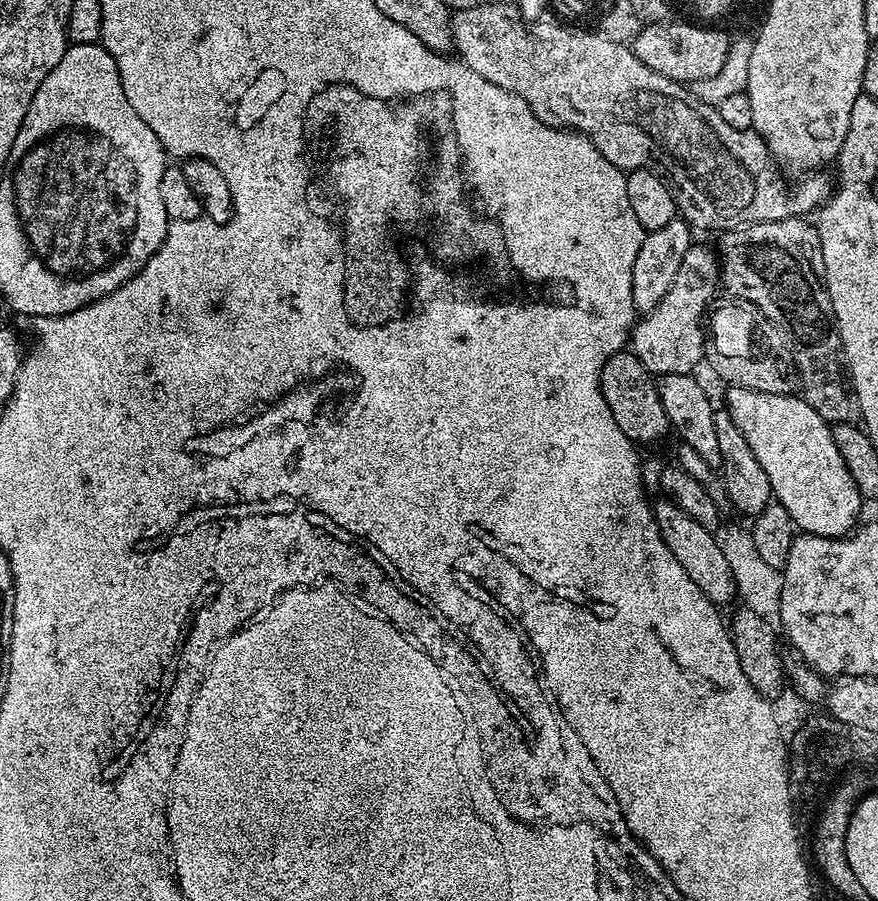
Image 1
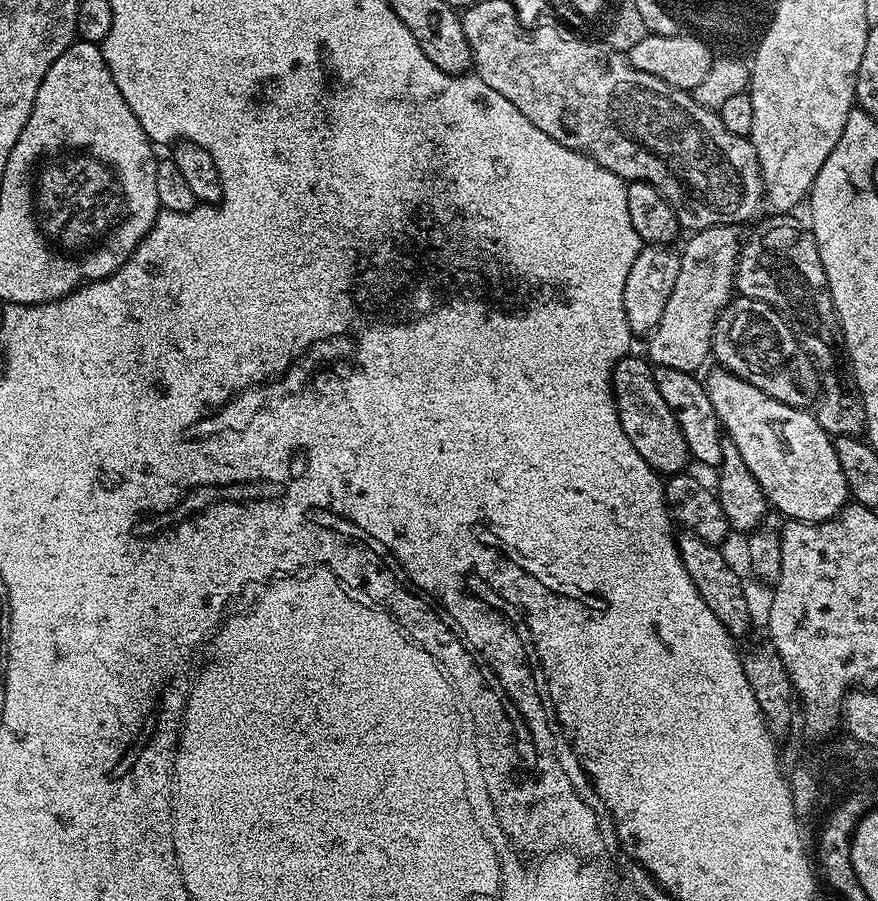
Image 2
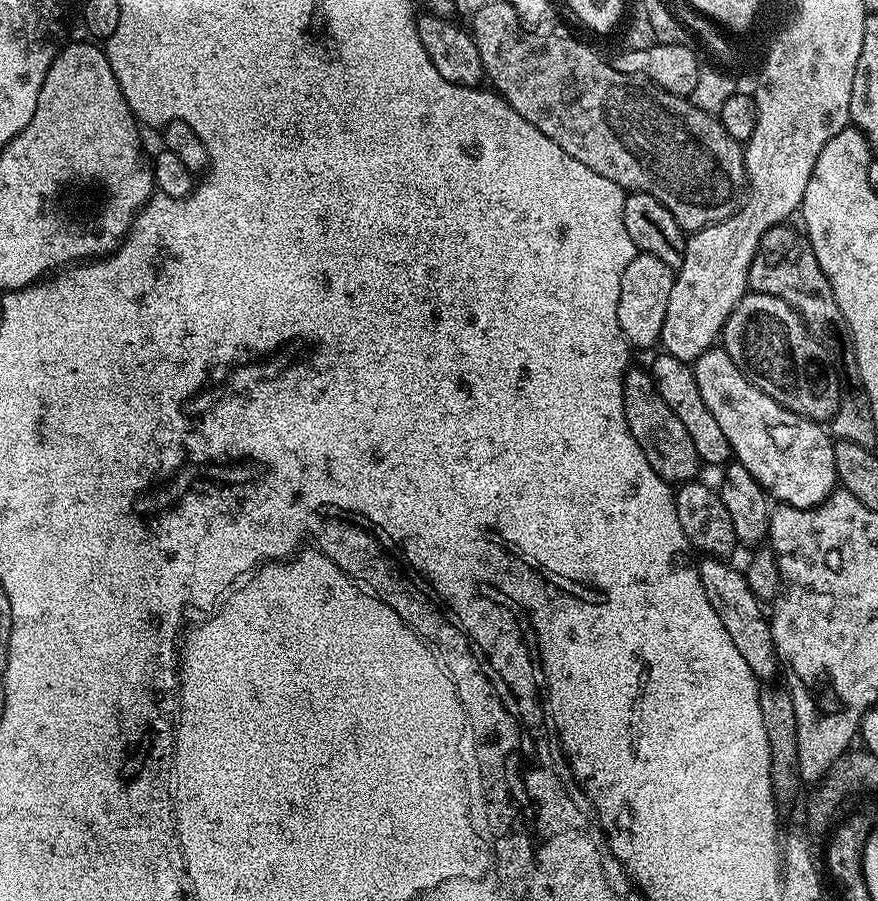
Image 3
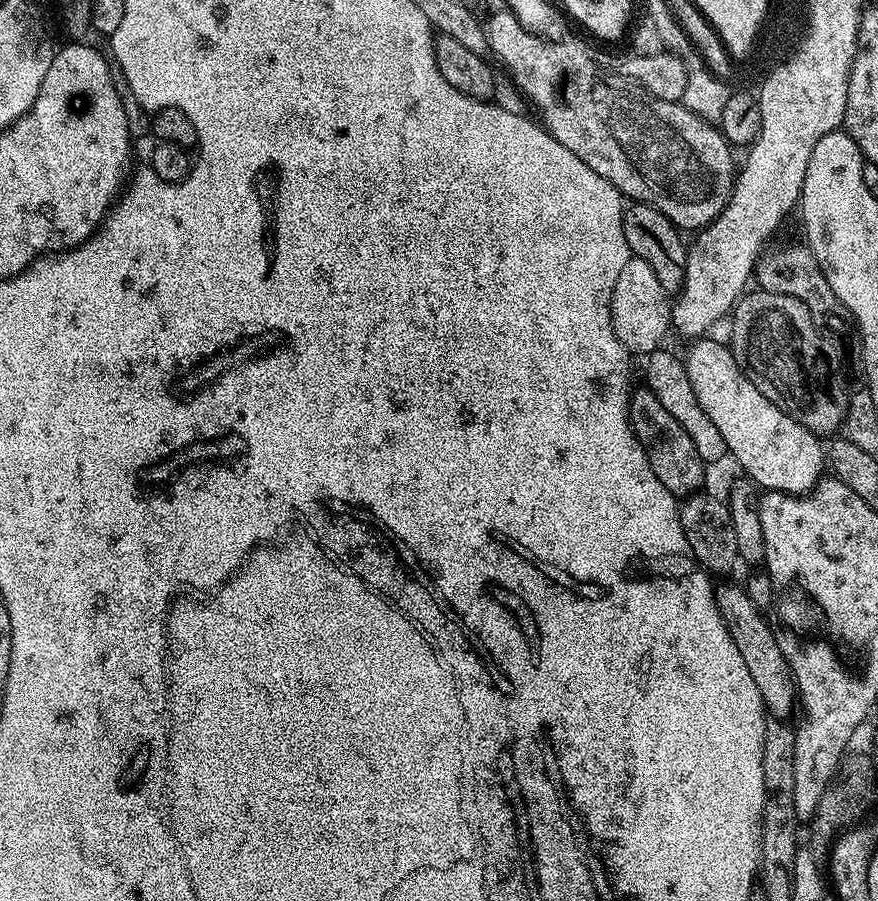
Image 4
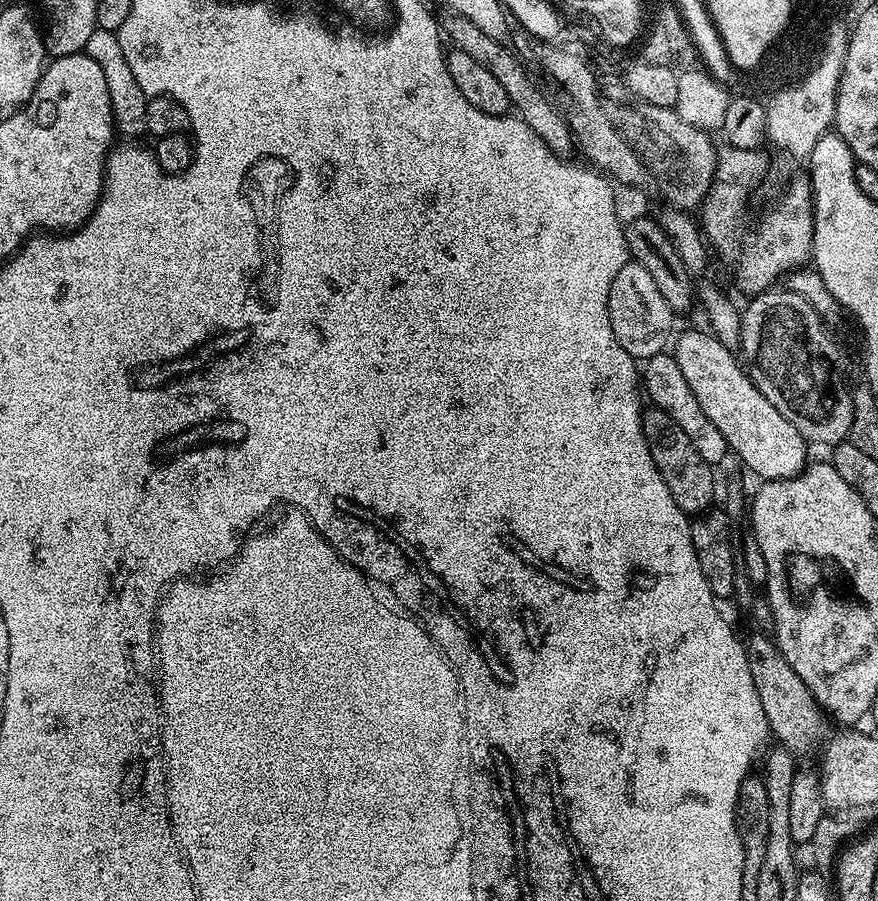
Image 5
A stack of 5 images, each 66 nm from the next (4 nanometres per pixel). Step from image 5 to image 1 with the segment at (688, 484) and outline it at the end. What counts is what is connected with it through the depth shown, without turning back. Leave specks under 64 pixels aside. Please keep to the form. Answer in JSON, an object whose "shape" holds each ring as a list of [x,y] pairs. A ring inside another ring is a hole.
{"shape":[[[631,350],[606,358],[600,371],[602,398],[606,398],[606,406],[610,406],[614,422],[618,422],[618,427],[622,429],[622,434],[626,434],[626,438],[640,446],[652,444],[670,432],[666,410],[662,410],[662,402],[658,398],[656,381],[657,377],[649,372],[648,367]]]}

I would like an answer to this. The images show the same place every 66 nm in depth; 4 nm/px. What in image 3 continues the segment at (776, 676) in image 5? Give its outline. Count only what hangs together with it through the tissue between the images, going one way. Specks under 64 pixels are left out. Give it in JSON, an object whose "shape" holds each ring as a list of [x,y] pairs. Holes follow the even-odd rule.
{"shape":[[[704,558],[701,561],[696,564],[696,569],[702,582],[702,590],[706,590],[710,606],[714,606],[714,614],[718,614],[722,626],[726,626],[726,634],[730,634],[738,654],[746,658],[746,666],[750,666],[757,681],[771,681],[768,679],[778,672],[778,657],[772,637],[772,625],[766,619],[765,609],[764,612],[760,609],[763,608],[761,601],[749,590],[743,571],[739,567],[731,568],[729,561],[724,558]]]}

